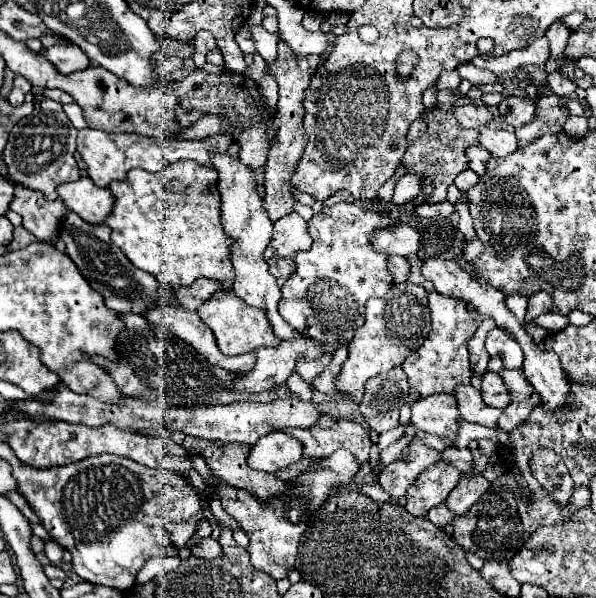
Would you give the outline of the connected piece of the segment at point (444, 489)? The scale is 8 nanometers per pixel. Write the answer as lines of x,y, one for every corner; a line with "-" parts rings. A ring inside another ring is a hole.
442,460
432,464
432,468
426,468
408,488
406,510
412,516
426,516
430,508
442,504
448,498
448,494
456,488
458,480
460,472
454,466

